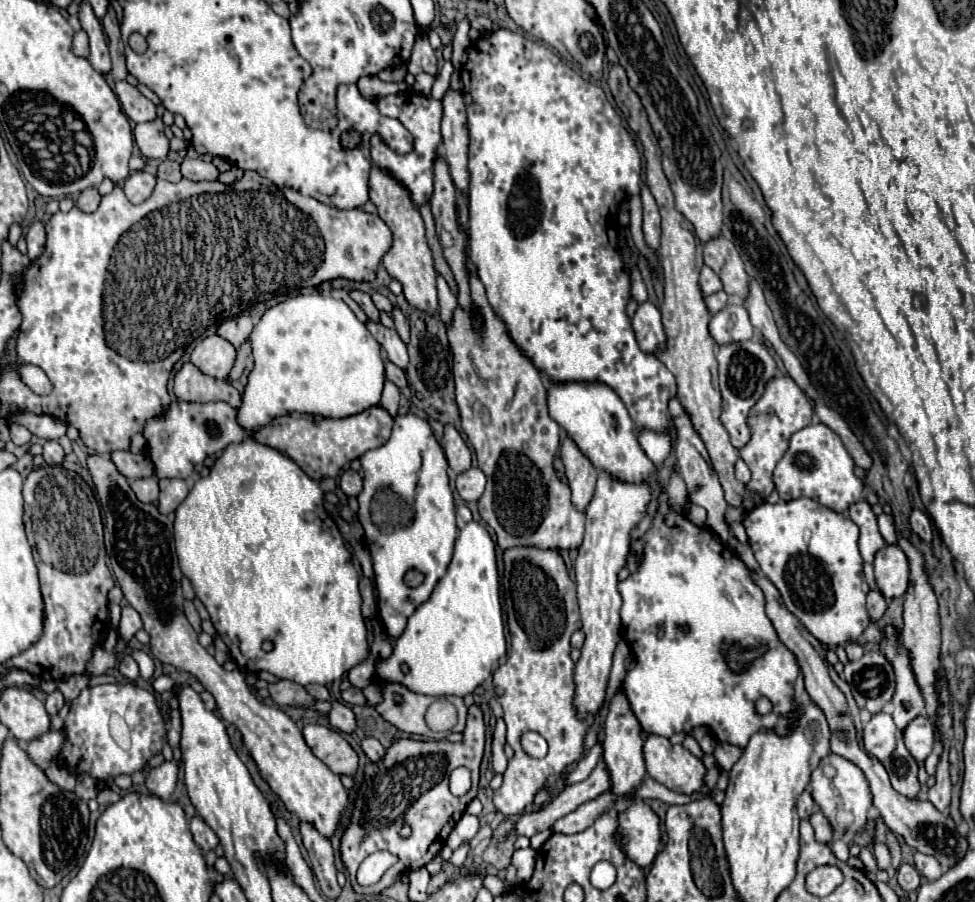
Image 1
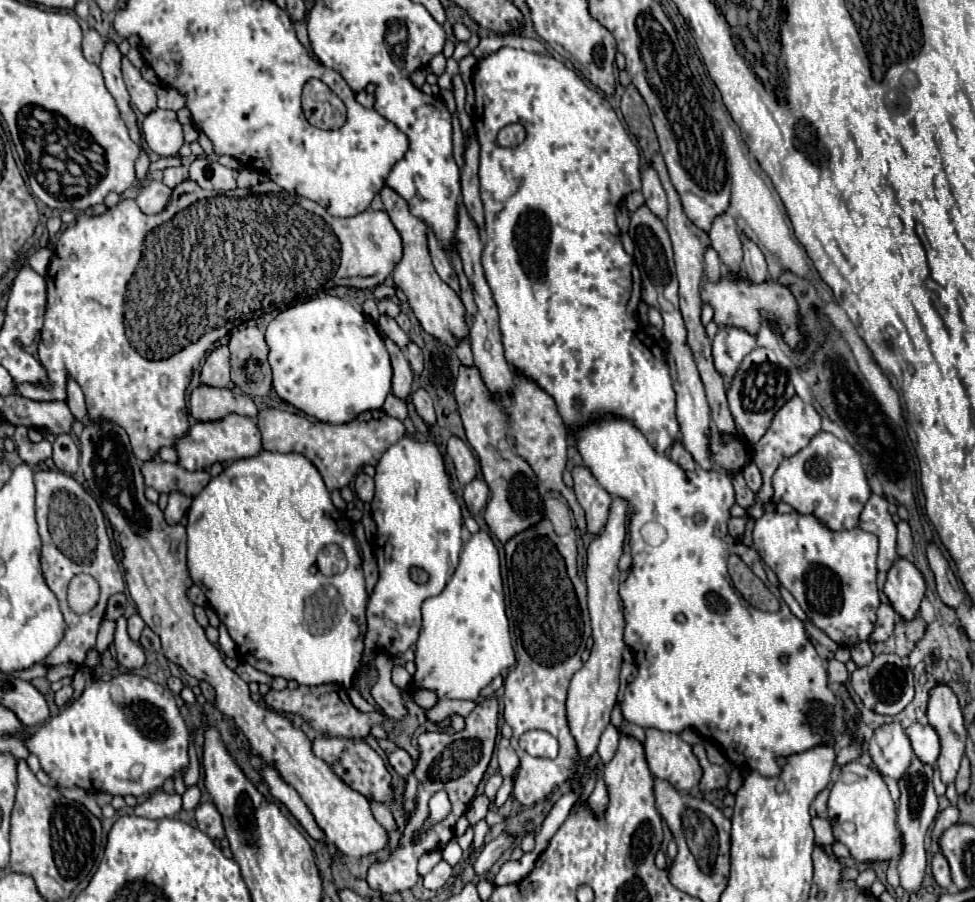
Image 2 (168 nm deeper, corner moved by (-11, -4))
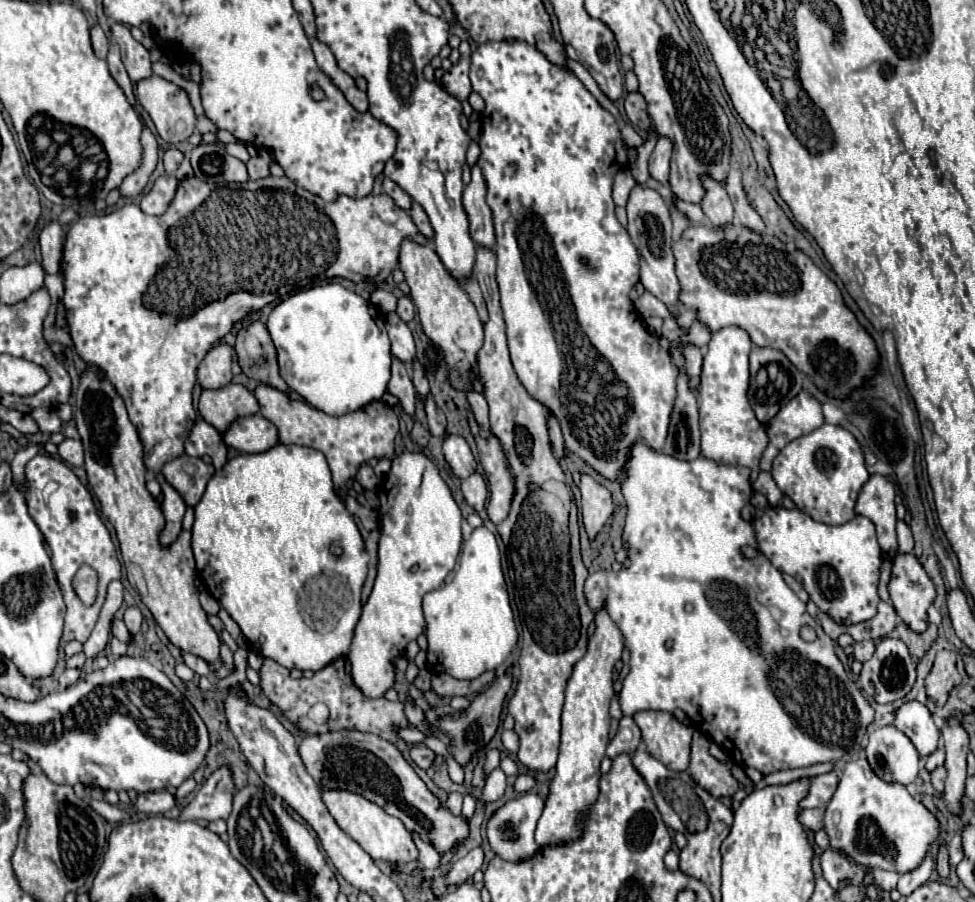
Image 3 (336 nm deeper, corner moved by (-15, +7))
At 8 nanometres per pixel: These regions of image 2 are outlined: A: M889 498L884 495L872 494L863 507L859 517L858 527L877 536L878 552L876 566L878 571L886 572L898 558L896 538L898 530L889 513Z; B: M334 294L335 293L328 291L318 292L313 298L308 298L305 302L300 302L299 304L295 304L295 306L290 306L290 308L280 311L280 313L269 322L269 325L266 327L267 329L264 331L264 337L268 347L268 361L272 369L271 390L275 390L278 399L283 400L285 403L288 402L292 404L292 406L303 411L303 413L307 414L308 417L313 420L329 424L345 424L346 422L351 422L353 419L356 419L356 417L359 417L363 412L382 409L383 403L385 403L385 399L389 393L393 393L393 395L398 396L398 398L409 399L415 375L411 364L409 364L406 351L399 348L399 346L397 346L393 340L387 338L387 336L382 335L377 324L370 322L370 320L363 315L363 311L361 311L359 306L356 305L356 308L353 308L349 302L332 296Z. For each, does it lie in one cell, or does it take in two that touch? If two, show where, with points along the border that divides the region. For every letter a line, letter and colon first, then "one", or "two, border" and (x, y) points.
A: one
B: two, border (382, 335), (392, 368), (392, 392)

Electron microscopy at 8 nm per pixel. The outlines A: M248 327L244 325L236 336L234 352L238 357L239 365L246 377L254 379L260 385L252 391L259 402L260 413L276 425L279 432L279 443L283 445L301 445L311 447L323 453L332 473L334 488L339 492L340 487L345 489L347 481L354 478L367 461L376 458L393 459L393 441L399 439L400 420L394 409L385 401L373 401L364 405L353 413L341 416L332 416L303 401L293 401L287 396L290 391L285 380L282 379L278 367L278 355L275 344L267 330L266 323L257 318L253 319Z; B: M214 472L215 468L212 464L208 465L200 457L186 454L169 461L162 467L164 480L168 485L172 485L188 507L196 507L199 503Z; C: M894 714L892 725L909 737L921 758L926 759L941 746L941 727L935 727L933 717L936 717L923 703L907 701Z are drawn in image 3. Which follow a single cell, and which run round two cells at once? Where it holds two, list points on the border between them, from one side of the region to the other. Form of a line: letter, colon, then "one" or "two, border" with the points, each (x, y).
A: two, border (260, 384), (269, 384), (286, 394)
B: one
C: one

